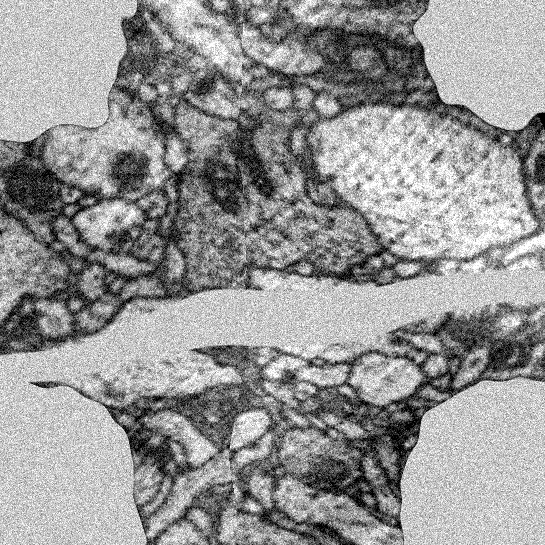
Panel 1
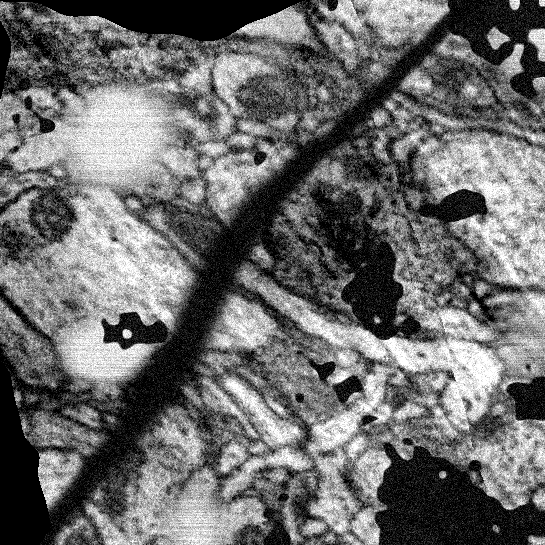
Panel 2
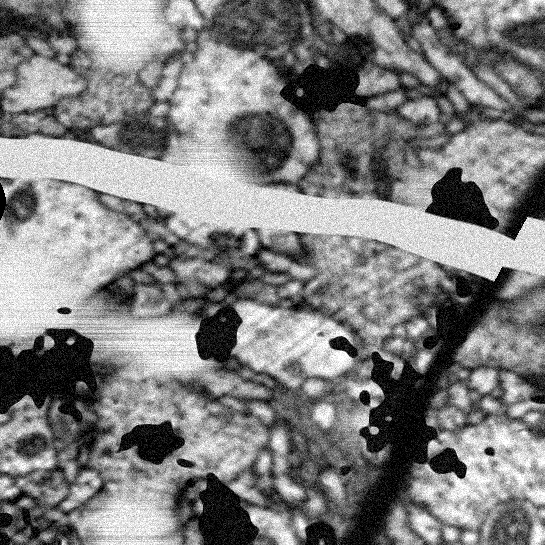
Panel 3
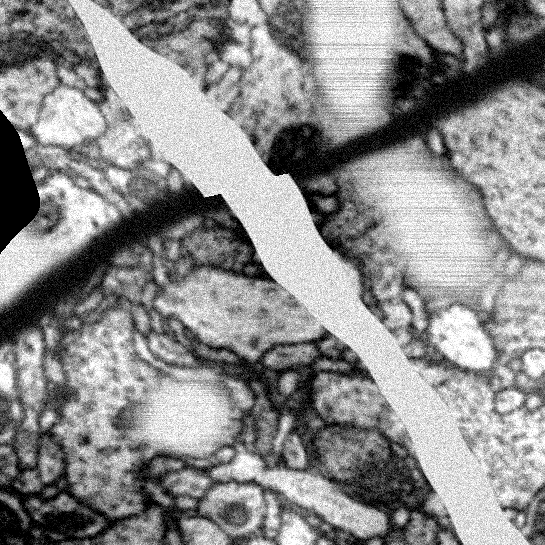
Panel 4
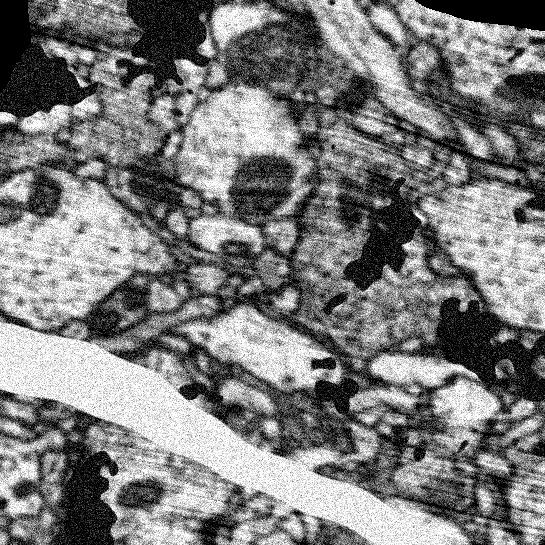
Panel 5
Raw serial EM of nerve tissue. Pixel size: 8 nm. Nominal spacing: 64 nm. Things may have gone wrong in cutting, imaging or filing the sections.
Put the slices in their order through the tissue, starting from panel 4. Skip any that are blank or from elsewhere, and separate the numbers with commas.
4, 3, 5, 1, 2

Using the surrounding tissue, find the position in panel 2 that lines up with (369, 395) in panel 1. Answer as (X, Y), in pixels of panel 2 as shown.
(456, 415)

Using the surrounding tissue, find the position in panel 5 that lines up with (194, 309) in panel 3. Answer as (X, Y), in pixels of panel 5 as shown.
(201, 304)

